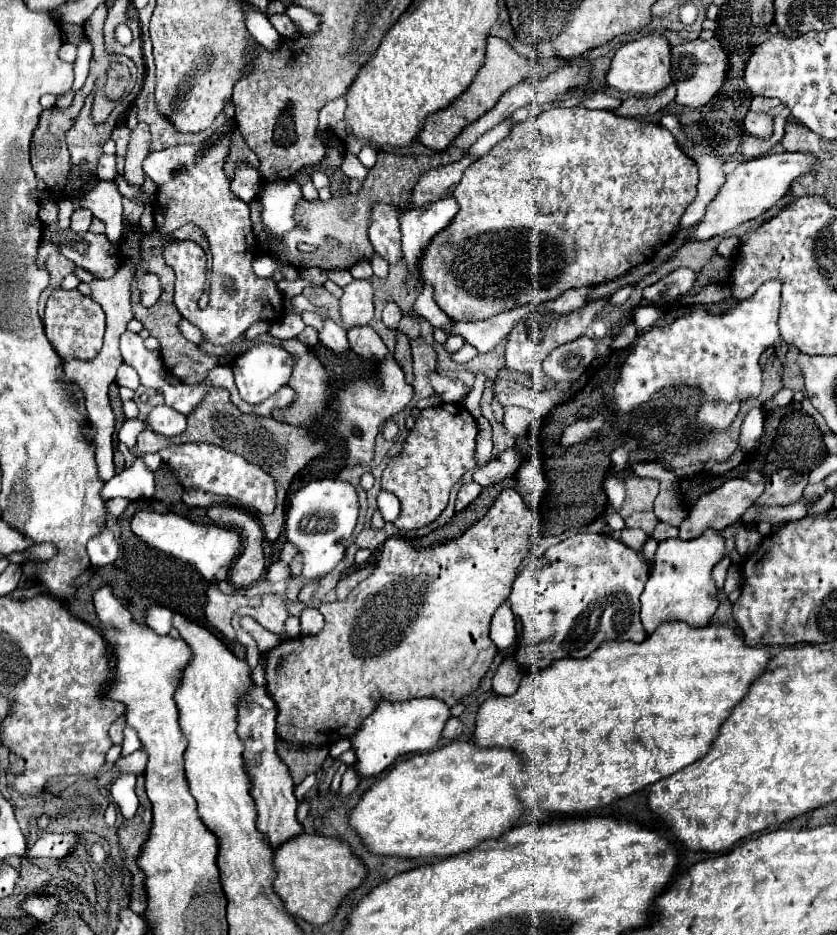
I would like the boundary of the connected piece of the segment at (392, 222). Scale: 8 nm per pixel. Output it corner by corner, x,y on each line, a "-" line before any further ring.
377,205
373,209
369,239
373,243
375,253
381,255
389,265
395,265
403,259
397,209
391,209
391,205

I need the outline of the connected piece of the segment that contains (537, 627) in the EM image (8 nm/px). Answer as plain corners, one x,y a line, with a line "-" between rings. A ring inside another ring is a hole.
577,533
549,547
543,557
533,557
509,595
511,611
523,623
517,663
523,669
545,669
553,659
587,657
601,643
621,639
617,625
633,625
633,631
623,627
623,639
641,643
647,633
639,619
639,595
647,571
647,561
635,549
603,533

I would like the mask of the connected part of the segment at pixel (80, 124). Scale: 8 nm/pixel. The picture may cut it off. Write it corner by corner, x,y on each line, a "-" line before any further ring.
95,93
85,99
85,107
79,115
79,121
67,131
67,145
71,151
71,165
81,165
83,161
89,165
91,174
95,175
99,157
103,154
102,147
105,141
111,139
111,133
117,125
119,109
115,109
105,123
93,123
91,107
93,107

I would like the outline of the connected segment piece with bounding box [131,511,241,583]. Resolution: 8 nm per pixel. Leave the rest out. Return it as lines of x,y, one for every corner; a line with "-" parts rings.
139,511
131,519
131,531
139,539
143,539
147,545
193,565
207,581
219,583
219,581
227,579
233,559
241,553
241,535
235,527
223,527
223,525
215,525
215,523
211,523
211,525
193,523
177,513

